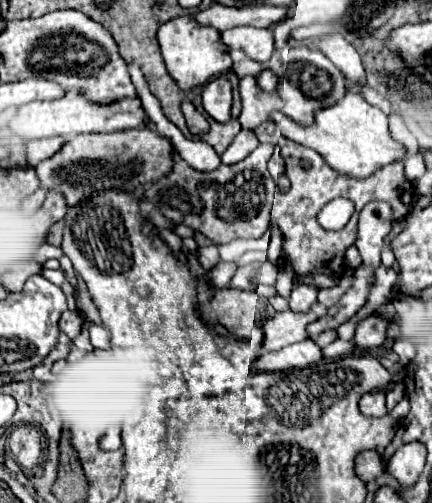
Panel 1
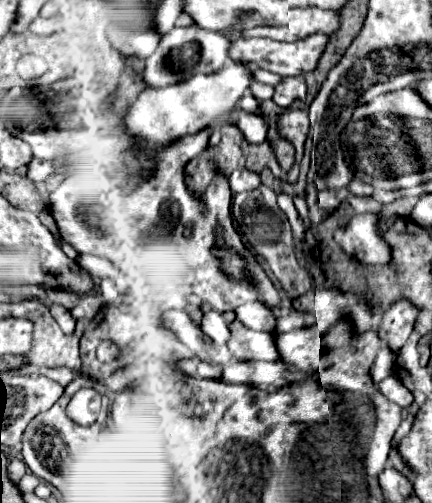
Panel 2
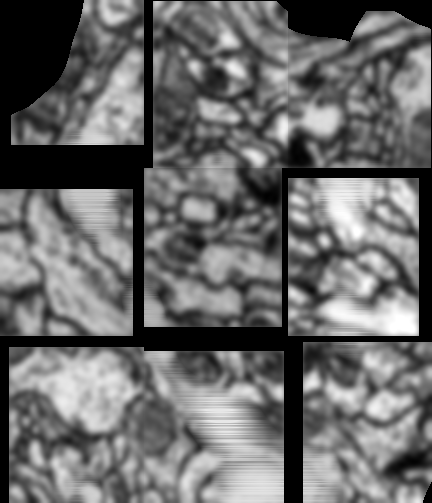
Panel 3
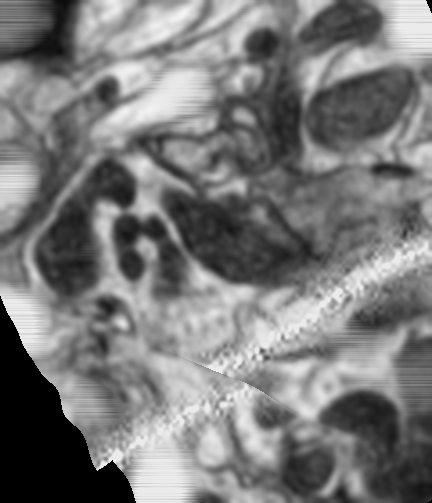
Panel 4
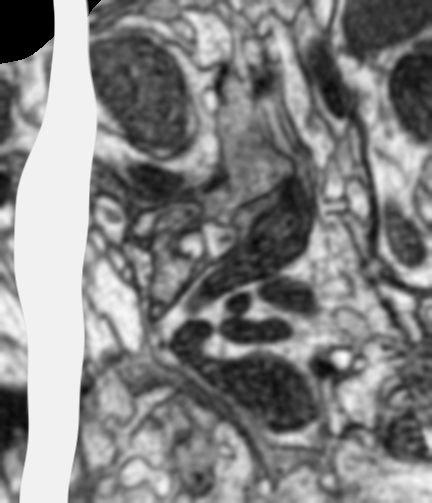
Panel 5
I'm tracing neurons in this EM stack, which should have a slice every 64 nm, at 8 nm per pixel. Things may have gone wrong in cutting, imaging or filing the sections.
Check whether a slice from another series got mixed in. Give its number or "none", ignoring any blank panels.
3

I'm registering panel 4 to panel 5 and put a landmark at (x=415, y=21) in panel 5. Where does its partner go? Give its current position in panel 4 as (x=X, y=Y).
(x=431, y=420)

